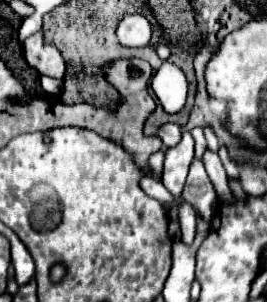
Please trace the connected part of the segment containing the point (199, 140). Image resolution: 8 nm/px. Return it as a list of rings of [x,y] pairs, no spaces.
[[[194,129],[192,137],[194,137],[194,159],[202,159],[204,149],[206,149],[206,139],[203,129]]]

